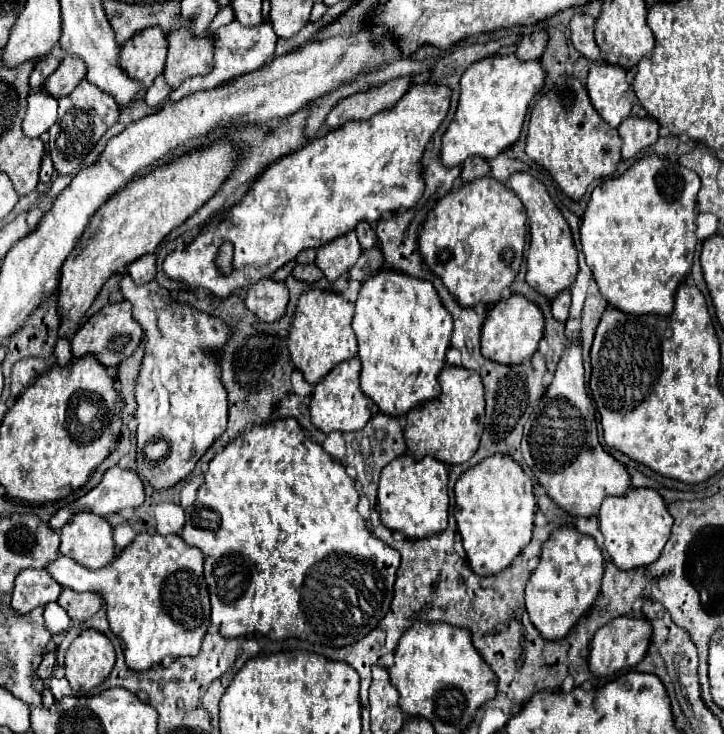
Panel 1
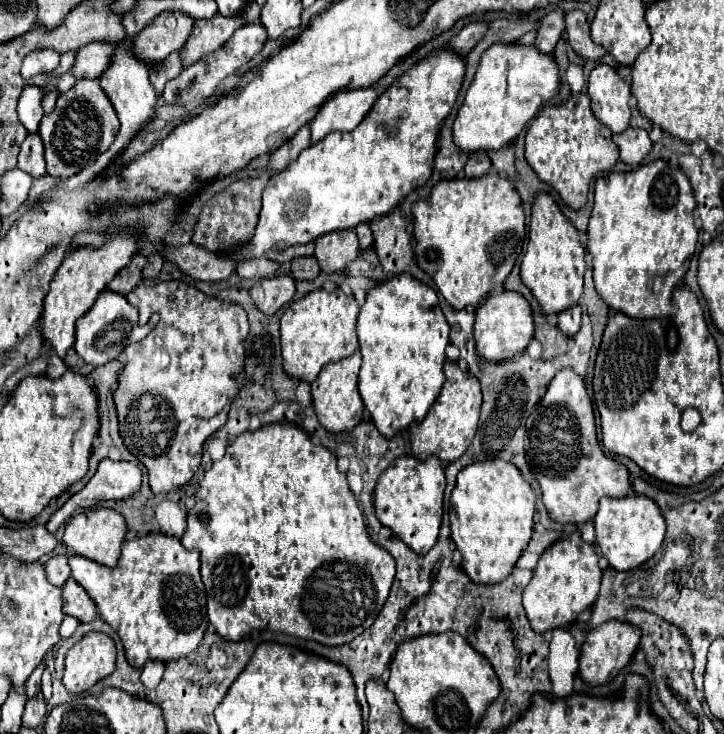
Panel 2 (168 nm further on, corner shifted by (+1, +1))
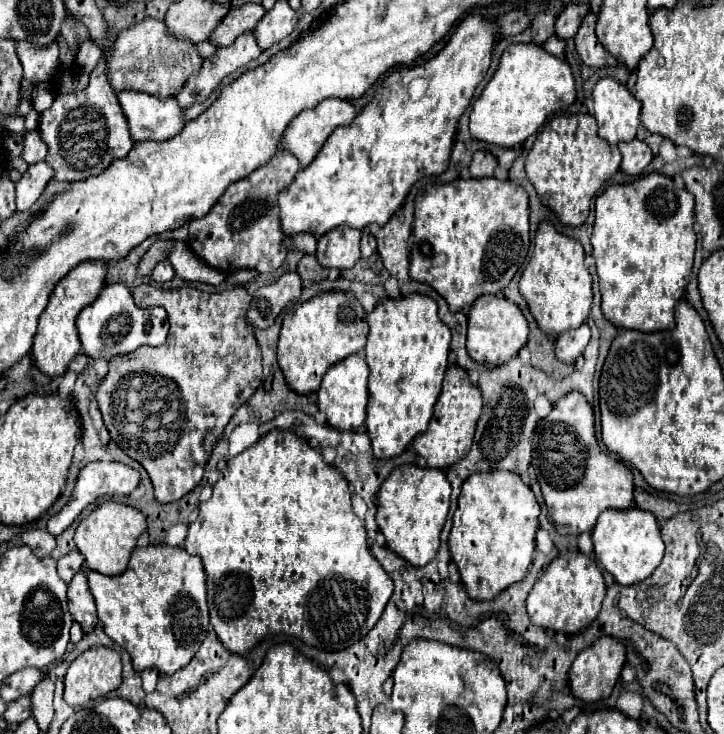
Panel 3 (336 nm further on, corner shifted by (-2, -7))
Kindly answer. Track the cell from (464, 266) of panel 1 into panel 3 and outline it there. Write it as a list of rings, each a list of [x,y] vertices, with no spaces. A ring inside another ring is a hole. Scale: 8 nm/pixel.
[[[458,178],[454,182],[448,184],[428,184],[424,194],[416,196],[416,204],[414,204],[416,212],[414,212],[414,228],[412,228],[412,240],[410,240],[410,278],[418,280],[418,282],[426,282],[430,284],[440,296],[444,296],[444,300],[448,302],[448,308],[452,312],[462,310],[464,306],[470,306],[478,296],[482,294],[496,294],[502,292],[510,280],[514,278],[514,274],[518,272],[518,268],[524,264],[526,256],[528,256],[528,248],[530,248],[530,236],[528,236],[528,194],[522,186],[512,186],[508,180],[502,182],[498,178],[482,178],[482,180],[474,180],[474,178]]]

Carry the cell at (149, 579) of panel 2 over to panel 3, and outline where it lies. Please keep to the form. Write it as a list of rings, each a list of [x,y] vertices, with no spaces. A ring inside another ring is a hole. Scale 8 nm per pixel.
[[[150,544],[134,548],[124,574],[106,576],[94,570],[86,570],[86,574],[104,632],[128,650],[134,670],[154,668],[170,676],[194,658],[210,624],[200,556],[192,556],[184,548]]]

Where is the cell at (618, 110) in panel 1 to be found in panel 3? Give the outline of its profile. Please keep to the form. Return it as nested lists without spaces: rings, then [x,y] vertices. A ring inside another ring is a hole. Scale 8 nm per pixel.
[[[602,78],[594,86],[592,98],[594,98],[594,118],[598,122],[600,138],[606,140],[608,144],[630,142],[640,126],[640,102],[630,94],[630,90],[624,84],[616,82],[614,78]]]

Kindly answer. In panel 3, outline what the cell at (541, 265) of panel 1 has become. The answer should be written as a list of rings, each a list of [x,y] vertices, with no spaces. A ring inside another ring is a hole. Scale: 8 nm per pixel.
[[[542,222],[536,232],[532,260],[520,278],[520,294],[544,334],[560,336],[562,332],[582,326],[592,306],[592,276],[584,266],[582,244],[556,232],[552,224]]]

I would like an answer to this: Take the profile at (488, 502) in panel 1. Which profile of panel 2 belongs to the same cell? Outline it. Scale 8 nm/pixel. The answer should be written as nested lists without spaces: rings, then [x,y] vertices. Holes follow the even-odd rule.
[[[485,460],[457,474],[449,510],[451,538],[463,556],[463,570],[475,584],[493,584],[509,576],[531,540],[533,516],[535,494],[515,464]]]

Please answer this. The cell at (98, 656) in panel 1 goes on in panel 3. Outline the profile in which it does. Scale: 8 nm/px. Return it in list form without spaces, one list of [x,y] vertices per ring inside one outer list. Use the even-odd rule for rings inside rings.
[[[94,646],[80,654],[64,676],[64,700],[78,708],[102,698],[122,682],[122,660],[112,648]]]

